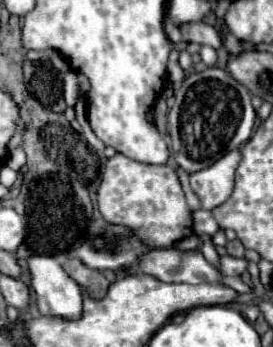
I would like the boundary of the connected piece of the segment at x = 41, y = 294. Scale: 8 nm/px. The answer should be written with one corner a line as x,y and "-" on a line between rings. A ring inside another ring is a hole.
33,254
27,258
27,266
41,314
69,320
81,316
81,288
71,276
67,276
55,256

